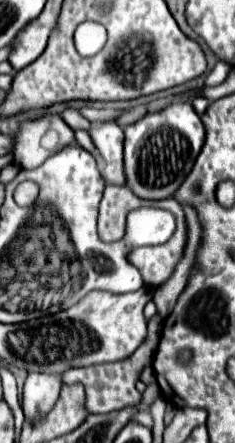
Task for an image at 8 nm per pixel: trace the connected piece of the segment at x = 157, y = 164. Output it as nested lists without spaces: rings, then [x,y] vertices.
[[[172,104],[160,112],[146,114],[142,120],[130,124],[126,130],[124,140],[124,174],[126,174],[126,186],[138,196],[138,198],[170,198],[176,194],[184,178],[190,174],[194,160],[204,144],[204,126],[200,116],[194,112],[192,104]]]

